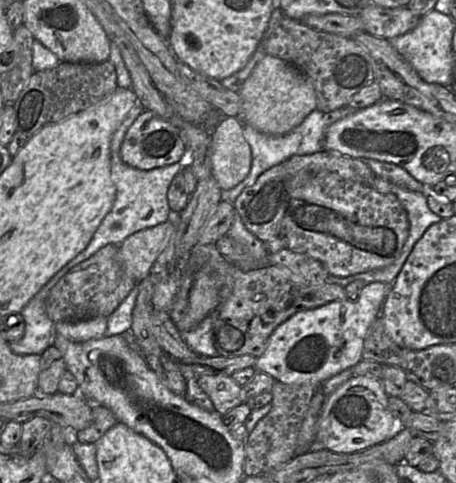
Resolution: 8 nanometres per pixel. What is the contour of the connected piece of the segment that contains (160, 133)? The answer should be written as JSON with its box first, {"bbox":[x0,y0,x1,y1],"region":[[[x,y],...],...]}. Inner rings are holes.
{"bbox":[120,110,185,170],"region":[[[145,110],[127,130],[120,155],[123,162],[131,167],[150,170],[180,161],[185,150],[185,144],[177,128],[154,112]]]}

